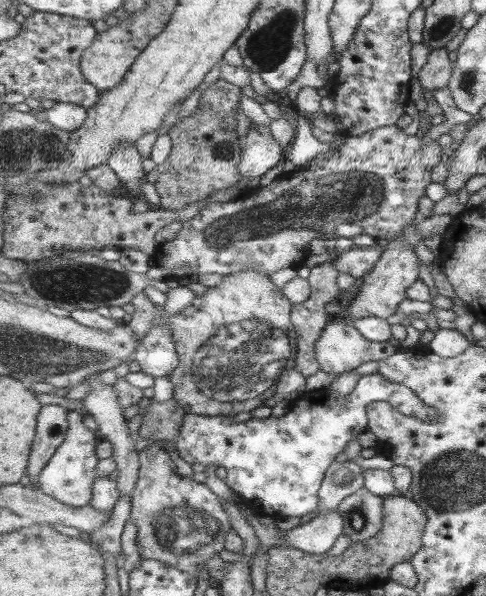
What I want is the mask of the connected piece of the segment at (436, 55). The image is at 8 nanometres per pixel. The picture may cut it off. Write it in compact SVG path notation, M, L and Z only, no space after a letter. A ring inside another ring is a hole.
M445 47L432 49L428 64L420 72L420 85L432 93L449 86L452 79L455 63L448 57L448 52Z

